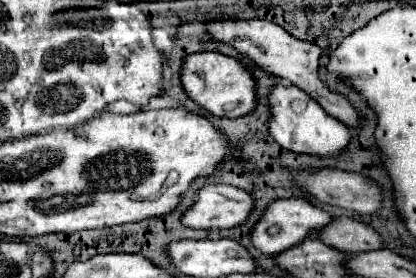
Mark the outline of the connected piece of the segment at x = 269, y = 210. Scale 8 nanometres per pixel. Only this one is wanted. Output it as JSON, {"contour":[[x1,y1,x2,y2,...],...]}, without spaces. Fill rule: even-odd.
{"contour":[[290,197,290,199,270,201,270,205,264,209,262,217,254,223,254,227,250,231,250,243,254,245,254,249,258,249,264,255,276,255,280,251,286,251,286,249,298,245,308,235,312,235,312,231,322,229,330,219,332,217,328,213,314,207,304,197]]}

